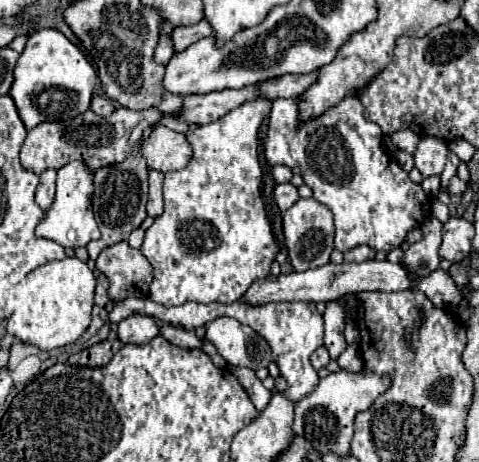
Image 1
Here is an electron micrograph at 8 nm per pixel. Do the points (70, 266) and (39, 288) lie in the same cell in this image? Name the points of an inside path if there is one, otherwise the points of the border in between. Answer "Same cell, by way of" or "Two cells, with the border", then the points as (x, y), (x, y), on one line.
Same cell, by way of (62, 285)

